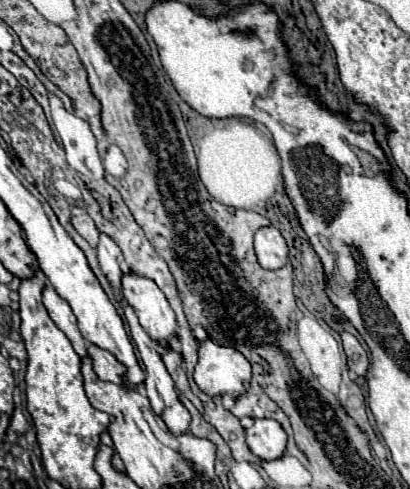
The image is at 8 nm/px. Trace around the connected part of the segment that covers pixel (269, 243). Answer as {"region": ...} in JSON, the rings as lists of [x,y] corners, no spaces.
{"region":[[[261,227],[255,233],[255,253],[265,269],[279,269],[287,263],[287,243],[277,227]]]}

